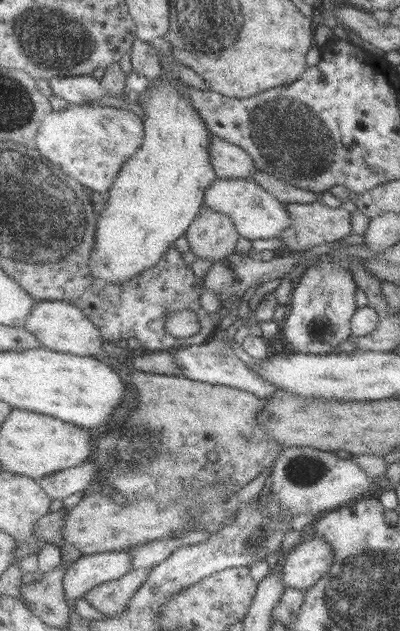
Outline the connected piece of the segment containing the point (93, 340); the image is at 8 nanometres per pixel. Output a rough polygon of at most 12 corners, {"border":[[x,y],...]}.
{"border":[[38,300],[25,327],[59,353],[97,357],[105,342],[83,309]]}

